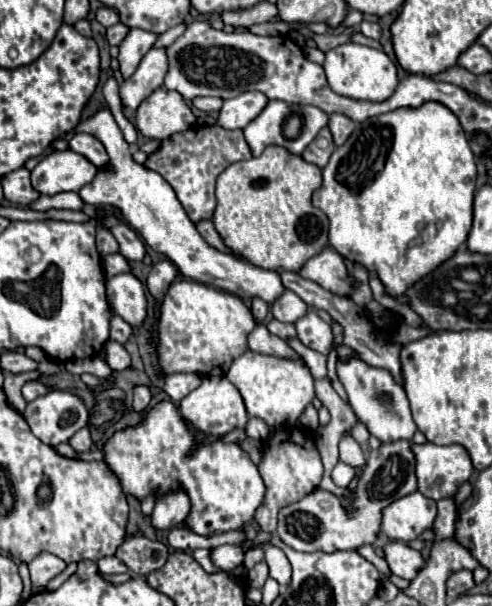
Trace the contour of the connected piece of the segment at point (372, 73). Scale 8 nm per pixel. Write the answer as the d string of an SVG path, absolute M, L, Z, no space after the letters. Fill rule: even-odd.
M345 43L335 49L331 49L325 55L325 75L329 81L329 87L351 99L361 99L361 101L385 101L389 95L393 95L397 87L397 67L395 63L379 49L357 45L357 43Z

